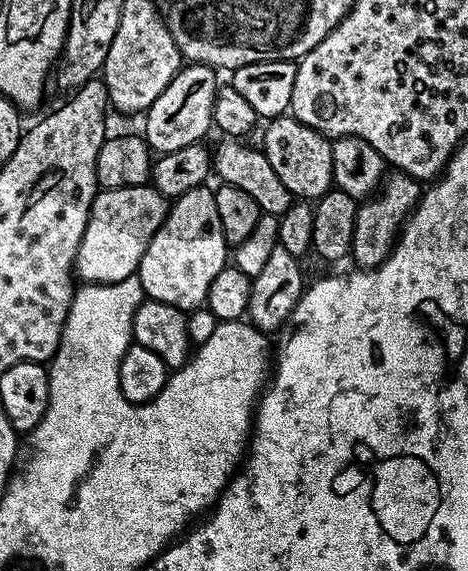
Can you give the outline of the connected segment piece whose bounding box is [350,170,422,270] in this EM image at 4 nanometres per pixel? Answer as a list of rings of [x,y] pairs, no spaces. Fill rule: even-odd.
[[[392,170],[387,173],[386,179],[379,189],[357,207],[350,253],[350,260],[356,263],[353,265],[357,269],[377,268],[390,255],[392,248],[400,239],[401,232],[404,231],[408,215],[415,210],[421,195],[421,181],[402,171]]]

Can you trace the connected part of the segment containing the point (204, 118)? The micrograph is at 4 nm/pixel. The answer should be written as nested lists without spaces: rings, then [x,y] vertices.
[[[193,64],[181,67],[180,73],[158,94],[146,115],[143,117],[144,129],[142,135],[148,142],[149,149],[153,153],[163,154],[176,150],[182,150],[182,146],[203,141],[208,128],[213,127],[212,111],[216,101],[216,90],[218,87],[217,69],[211,68],[209,64]]]

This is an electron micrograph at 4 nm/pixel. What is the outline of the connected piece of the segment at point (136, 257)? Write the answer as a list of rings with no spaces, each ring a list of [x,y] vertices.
[[[147,183],[97,191],[90,210],[90,218],[86,222],[86,232],[82,234],[82,240],[78,246],[75,275],[89,284],[113,284],[137,275],[142,254],[146,254],[146,246],[150,238],[154,238],[154,234],[167,218],[169,207],[169,201]]]

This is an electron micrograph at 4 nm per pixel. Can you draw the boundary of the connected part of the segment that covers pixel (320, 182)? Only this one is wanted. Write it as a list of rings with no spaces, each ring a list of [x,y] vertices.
[[[290,114],[273,117],[266,132],[265,146],[267,162],[277,172],[278,178],[290,190],[295,199],[314,202],[331,191],[333,187],[332,143],[314,131],[312,127],[298,122]]]

